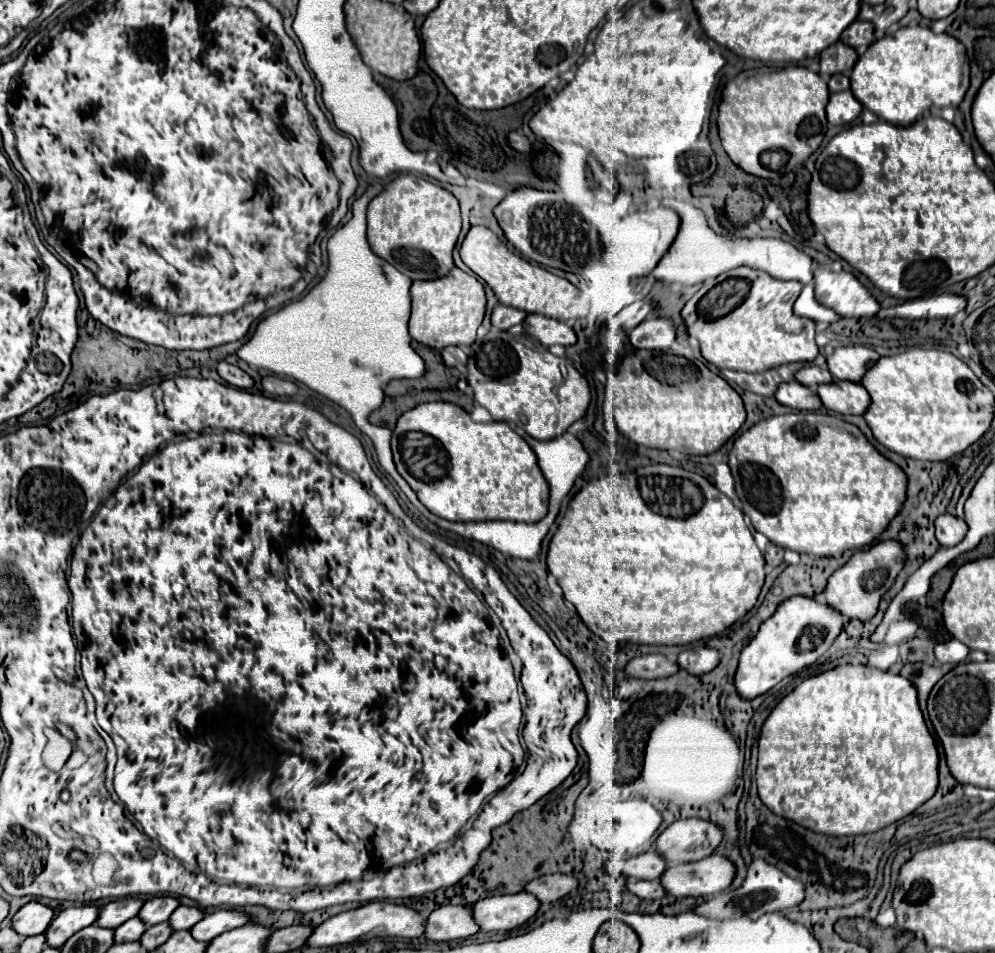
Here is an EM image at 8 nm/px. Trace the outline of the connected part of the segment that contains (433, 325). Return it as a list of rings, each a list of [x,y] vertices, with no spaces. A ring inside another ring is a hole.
[[[454,268],[448,276],[428,282],[412,284],[412,316],[410,316],[410,336],[434,350],[442,350],[446,346],[470,346],[476,340],[476,330],[482,324],[486,310],[486,292],[484,284],[472,276]]]

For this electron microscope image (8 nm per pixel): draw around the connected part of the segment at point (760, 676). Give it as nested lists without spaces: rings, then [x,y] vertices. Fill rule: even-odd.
[[[794,596],[792,600],[784,600],[780,608],[760,626],[760,632],[752,638],[752,642],[740,654],[740,664],[736,672],[736,690],[740,696],[752,700],[780,680],[798,670],[814,664],[834,642],[834,638],[842,632],[842,616],[824,600],[814,596]]]

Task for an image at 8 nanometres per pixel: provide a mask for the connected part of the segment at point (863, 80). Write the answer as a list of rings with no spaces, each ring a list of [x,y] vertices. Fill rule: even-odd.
[[[906,26],[896,30],[894,34],[886,34],[884,38],[868,46],[868,50],[858,58],[858,64],[852,68],[850,90],[856,96],[856,100],[878,118],[886,120],[888,124],[910,126],[912,122],[918,120],[918,116],[922,116],[930,108],[944,108],[944,106],[956,108],[962,102],[970,86],[968,66],[964,64],[966,64],[966,48],[956,38],[948,34],[934,34],[930,28],[924,26],[912,26],[912,28]]]

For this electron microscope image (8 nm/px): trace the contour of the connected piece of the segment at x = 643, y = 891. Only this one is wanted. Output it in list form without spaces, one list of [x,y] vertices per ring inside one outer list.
[[[658,880],[654,882],[628,882],[628,892],[636,894],[642,900],[656,900],[664,896],[664,888]]]

